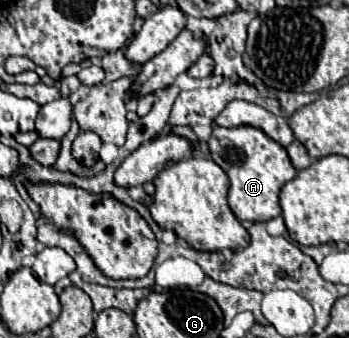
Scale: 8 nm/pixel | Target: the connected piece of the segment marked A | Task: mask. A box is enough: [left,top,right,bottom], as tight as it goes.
[207,127,297,221]

